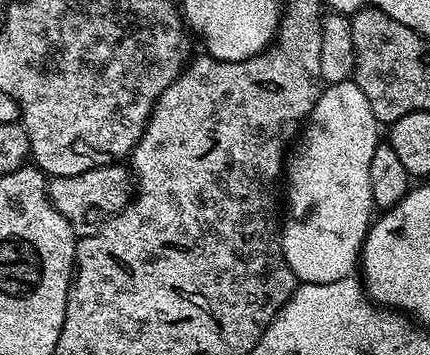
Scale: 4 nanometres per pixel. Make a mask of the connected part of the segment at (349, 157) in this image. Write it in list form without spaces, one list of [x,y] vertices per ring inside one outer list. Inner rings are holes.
[[[351,80],[328,84],[320,92],[310,116],[302,125],[301,135],[294,145],[295,153],[293,148],[285,160],[287,204],[285,200],[281,239],[283,257],[293,270],[296,281],[304,284],[328,284],[344,280],[356,271],[363,243],[373,223],[371,212],[373,213],[375,203],[369,190],[369,162],[373,158],[373,150],[381,142],[379,131],[381,125],[373,110],[369,110],[369,98],[365,98],[365,94],[361,94],[361,90]]]

